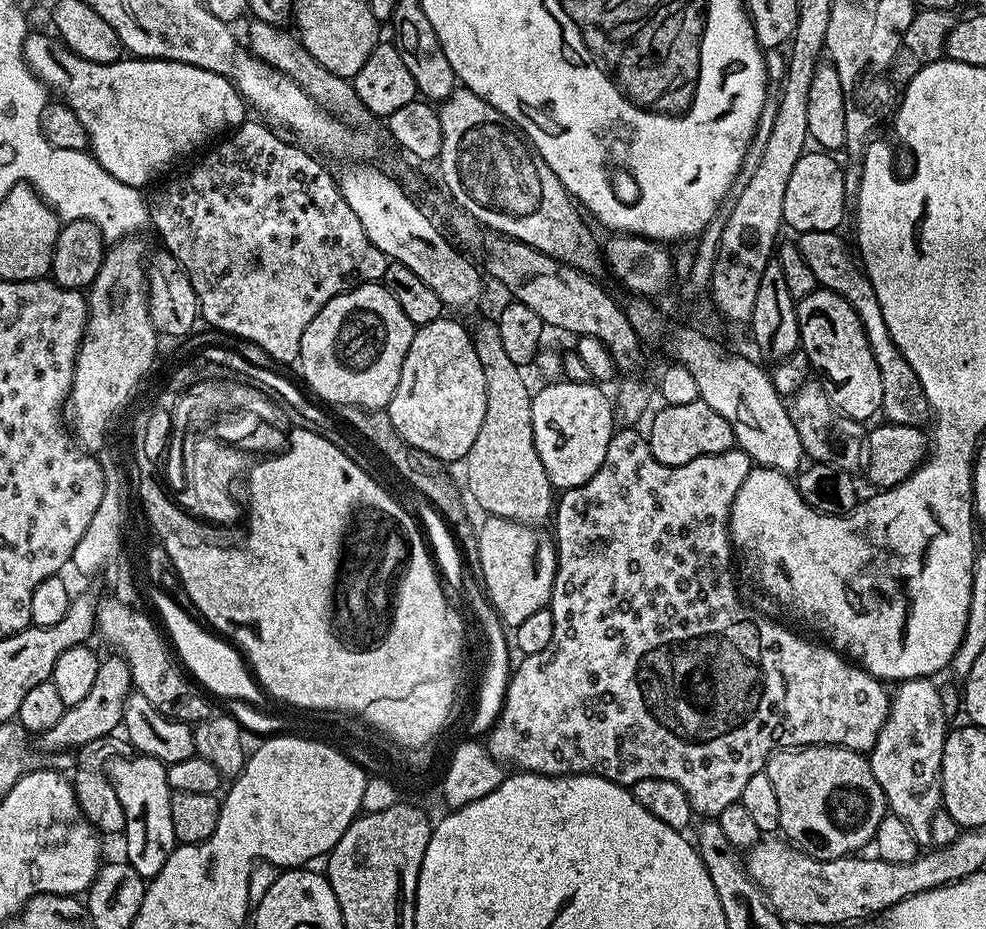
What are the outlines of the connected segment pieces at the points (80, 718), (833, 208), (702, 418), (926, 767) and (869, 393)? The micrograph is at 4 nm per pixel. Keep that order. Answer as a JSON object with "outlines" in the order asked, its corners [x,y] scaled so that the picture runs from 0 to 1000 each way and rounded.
{"outlines":[[[[110,704],[109,707],[106,705],[99,717],[95,738],[91,738],[91,747],[87,747],[87,751],[83,751],[83,756],[68,759],[63,773],[59,773],[59,777],[55,777],[55,781],[51,781],[51,786],[40,789],[39,797],[41,797],[42,803],[49,809],[57,809],[63,805],[80,807],[91,799],[113,793],[117,789],[114,787],[117,784],[119,787],[123,783],[126,761],[135,745],[132,717],[128,717],[125,706]]],[[[825,161],[816,163],[815,168],[813,170],[809,170],[809,179],[805,179],[805,184],[801,187],[801,196],[797,199],[797,217],[795,219],[795,240],[801,247],[804,245],[804,251],[810,252],[812,250],[820,250],[822,248],[838,248],[839,250],[847,250],[853,243],[852,240],[856,237],[856,223],[861,223],[862,213],[858,209],[858,200],[856,199],[856,181],[854,177],[851,177],[850,173],[847,172],[847,167],[841,166],[836,161],[827,161],[828,164],[824,164]]],[[[710,429],[696,433],[696,437],[673,435],[670,440],[662,450],[661,457],[655,461],[655,473],[659,489],[675,502],[692,502],[696,497],[704,497],[704,493],[732,489],[746,478],[740,454],[736,454],[732,446],[724,446],[724,441],[720,441],[720,437]]],[[[945,730],[936,732],[915,732],[908,737],[901,755],[901,772],[890,790],[890,799],[886,799],[880,814],[882,829],[895,848],[895,855],[901,864],[901,874],[915,881],[919,889],[923,889],[923,898],[934,911],[945,909],[943,902],[943,885],[947,885],[947,876],[954,873],[955,854],[953,851],[953,826],[955,825],[955,807],[957,795],[963,787],[963,778],[954,750],[954,742],[949,741],[950,733]]],[[[830,308],[808,326],[807,341],[811,375],[819,383],[823,399],[834,410],[841,433],[854,447],[880,454],[895,437],[895,403],[890,403],[890,390],[882,381],[882,368],[878,368],[866,332],[852,316]]]]}

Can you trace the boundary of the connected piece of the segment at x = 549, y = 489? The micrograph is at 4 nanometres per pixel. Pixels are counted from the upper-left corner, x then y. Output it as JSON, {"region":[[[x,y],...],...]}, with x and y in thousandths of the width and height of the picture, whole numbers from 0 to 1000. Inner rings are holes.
{"region":[[[489,346],[478,354],[477,361],[485,390],[489,390],[489,403],[493,403],[493,450],[489,450],[489,463],[485,463],[481,480],[465,497],[467,517],[491,553],[552,566],[562,551],[562,526],[542,480],[541,419],[535,419],[527,402],[528,393],[513,382],[502,347]]]}

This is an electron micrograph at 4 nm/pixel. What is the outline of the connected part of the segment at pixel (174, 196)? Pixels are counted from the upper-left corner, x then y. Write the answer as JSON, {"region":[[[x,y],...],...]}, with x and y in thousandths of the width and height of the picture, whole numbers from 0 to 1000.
{"region":[[[263,128],[255,129],[234,139],[226,150],[216,154],[202,169],[204,172],[192,185],[176,191],[171,198],[164,199],[155,211],[152,211],[150,236],[153,244],[155,247],[158,244],[158,250],[162,253],[163,260],[166,262],[163,264],[189,291],[197,308],[199,323],[203,327],[203,340],[206,348],[208,344],[213,352],[220,353],[220,358],[244,362],[266,372],[266,377],[270,377],[270,381],[283,388],[285,393],[299,393],[304,385],[306,360],[310,360],[310,351],[318,347],[318,338],[323,338],[323,334],[327,334],[327,329],[331,329],[331,325],[335,325],[335,321],[339,321],[344,314],[354,314],[366,304],[388,302],[396,281],[387,273],[387,269],[383,269],[383,265],[375,260],[375,256],[371,256],[371,248],[367,248],[367,239],[363,239],[363,230],[359,230],[359,226],[351,222],[351,213],[347,213],[342,191],[338,186],[336,189],[320,173],[324,171],[315,163],[305,158],[303,154],[289,149],[283,141],[277,140]]]}

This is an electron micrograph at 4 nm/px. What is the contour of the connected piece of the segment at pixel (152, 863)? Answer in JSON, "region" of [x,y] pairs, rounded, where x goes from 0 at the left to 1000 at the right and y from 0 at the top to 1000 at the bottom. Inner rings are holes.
{"region":[[[141,812],[135,813],[135,818],[126,827],[126,835],[117,836],[116,843],[120,863],[124,863],[126,873],[126,917],[128,928],[135,934],[146,948],[151,948],[168,932],[168,924],[178,914],[178,899],[176,898],[176,881],[172,881],[172,863],[174,862],[175,850],[170,844],[170,828],[163,818],[157,818],[151,814]]]}

